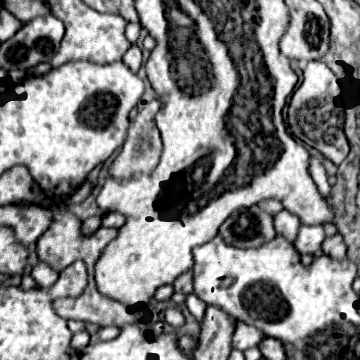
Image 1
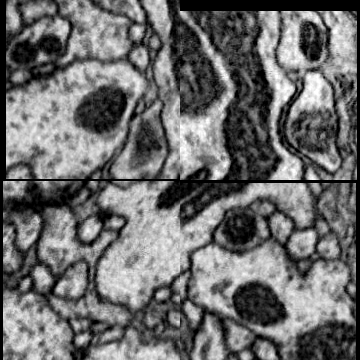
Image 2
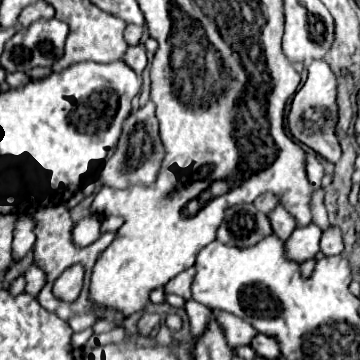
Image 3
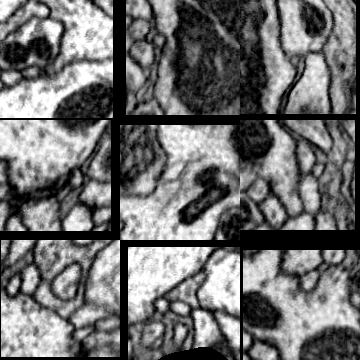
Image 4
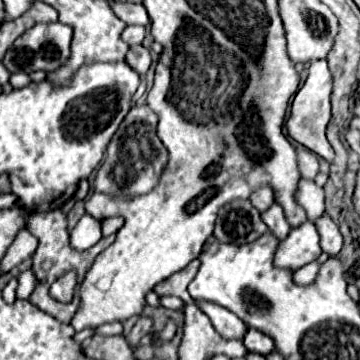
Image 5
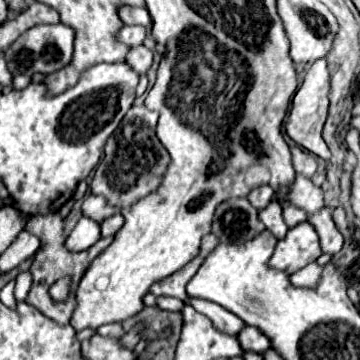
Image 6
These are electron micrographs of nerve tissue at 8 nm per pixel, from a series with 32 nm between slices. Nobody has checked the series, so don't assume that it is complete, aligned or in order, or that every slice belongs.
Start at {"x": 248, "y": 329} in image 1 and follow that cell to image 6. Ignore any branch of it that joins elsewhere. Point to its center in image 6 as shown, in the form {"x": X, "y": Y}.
{"x": 229, "y": 324}

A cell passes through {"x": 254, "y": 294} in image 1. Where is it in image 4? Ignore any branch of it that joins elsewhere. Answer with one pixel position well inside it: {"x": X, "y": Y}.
{"x": 320, "y": 336}

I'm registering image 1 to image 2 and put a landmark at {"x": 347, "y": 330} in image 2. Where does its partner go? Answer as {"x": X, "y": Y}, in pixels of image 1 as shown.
{"x": 351, "y": 327}

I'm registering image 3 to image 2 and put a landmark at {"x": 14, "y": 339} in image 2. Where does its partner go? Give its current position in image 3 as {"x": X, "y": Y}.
{"x": 12, "y": 339}

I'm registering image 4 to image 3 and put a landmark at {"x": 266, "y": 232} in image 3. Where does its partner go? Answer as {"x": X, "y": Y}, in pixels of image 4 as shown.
{"x": 261, "y": 222}

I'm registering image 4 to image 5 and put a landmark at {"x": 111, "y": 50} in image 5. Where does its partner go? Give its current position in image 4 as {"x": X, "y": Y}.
{"x": 104, "y": 48}

